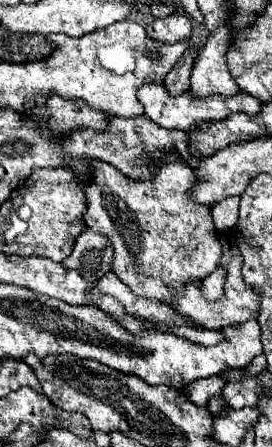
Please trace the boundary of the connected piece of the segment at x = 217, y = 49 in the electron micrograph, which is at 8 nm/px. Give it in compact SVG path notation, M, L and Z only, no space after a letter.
M224 26L216 30L200 50L200 56L194 64L192 76L190 76L190 90L196 96L210 96L210 94L222 94L232 96L240 88L236 86L236 80L232 80L228 66L226 66L226 50L230 44L232 28Z

